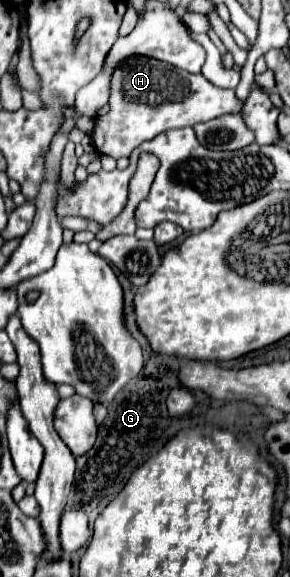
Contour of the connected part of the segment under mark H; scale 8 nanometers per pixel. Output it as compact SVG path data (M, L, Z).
M133 56L125 60L113 74L109 106L109 114L103 114L95 120L93 142L97 152L117 160L121 156L131 156L137 146L149 142L163 130L195 126L223 114L241 112L243 100L237 98L235 90L217 88L203 74L191 74L153 58Z

